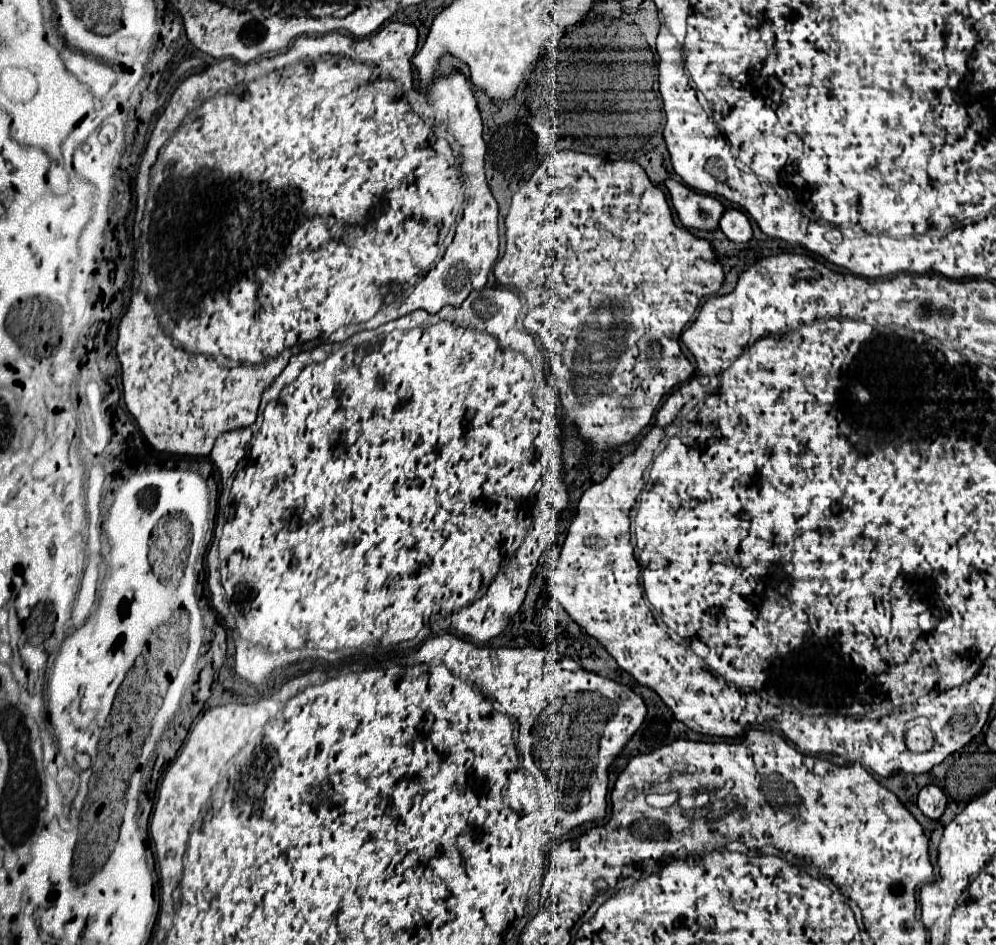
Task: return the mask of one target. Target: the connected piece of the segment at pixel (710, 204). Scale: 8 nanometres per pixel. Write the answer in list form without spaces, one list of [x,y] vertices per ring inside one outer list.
[[[674,179],[666,181],[666,189],[678,213],[678,219],[686,229],[698,229],[704,233],[718,231],[718,221],[724,213],[724,205],[716,197],[696,193],[694,189]]]

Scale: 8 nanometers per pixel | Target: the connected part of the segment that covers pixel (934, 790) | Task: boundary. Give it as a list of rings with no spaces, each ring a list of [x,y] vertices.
[[[926,785],[918,795],[920,811],[930,819],[940,819],[946,809],[946,795],[936,785]]]

